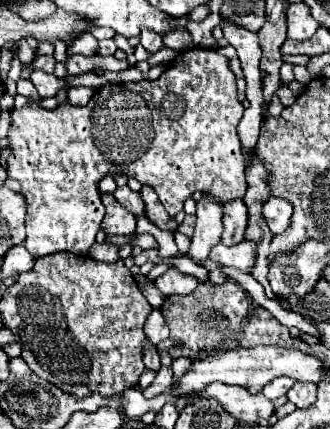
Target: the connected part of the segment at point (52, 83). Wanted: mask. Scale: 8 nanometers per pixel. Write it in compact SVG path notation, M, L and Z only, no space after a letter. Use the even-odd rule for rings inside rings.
M37 69L31 73L31 83L35 85L35 89L39 91L41 97L55 97L59 93L59 89L63 89L61 79L57 79L51 73L37 71Z

